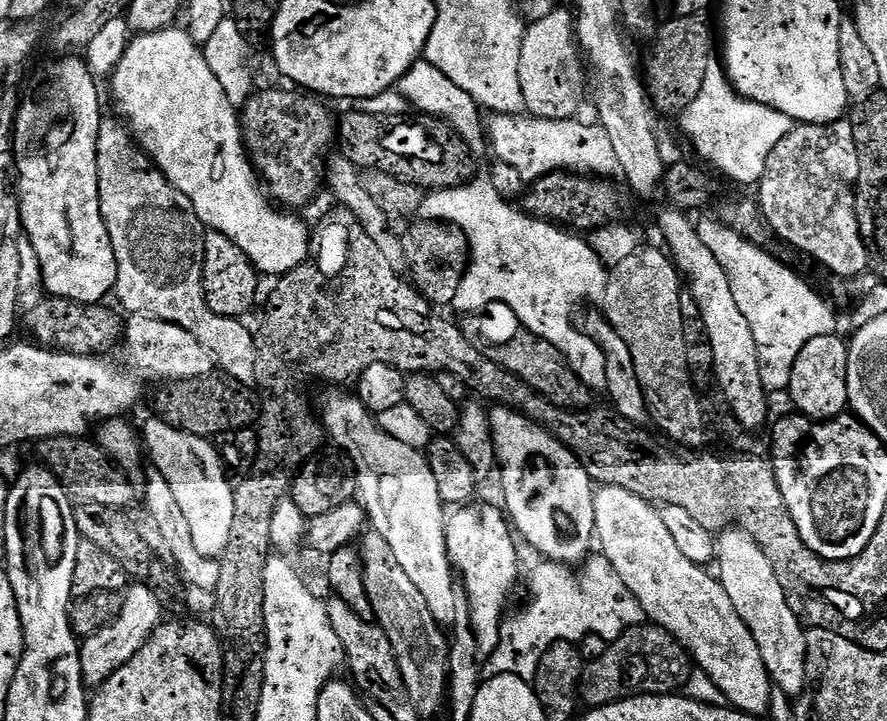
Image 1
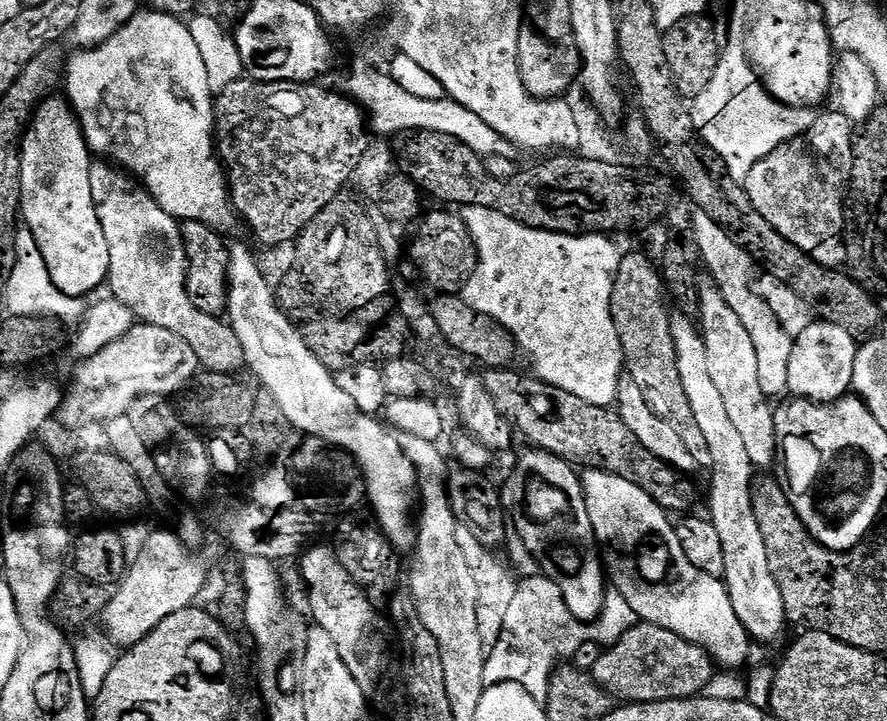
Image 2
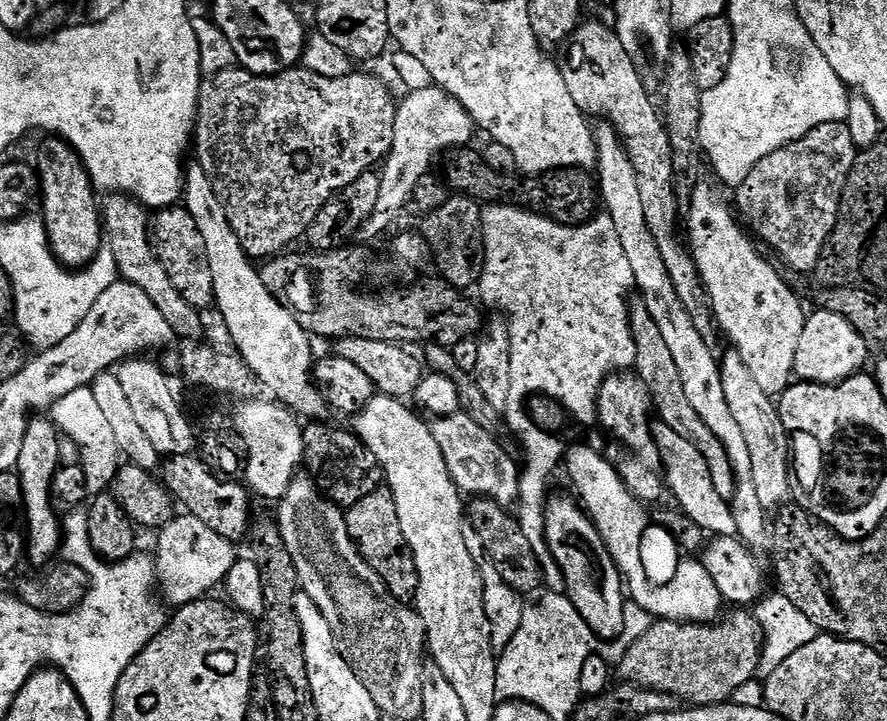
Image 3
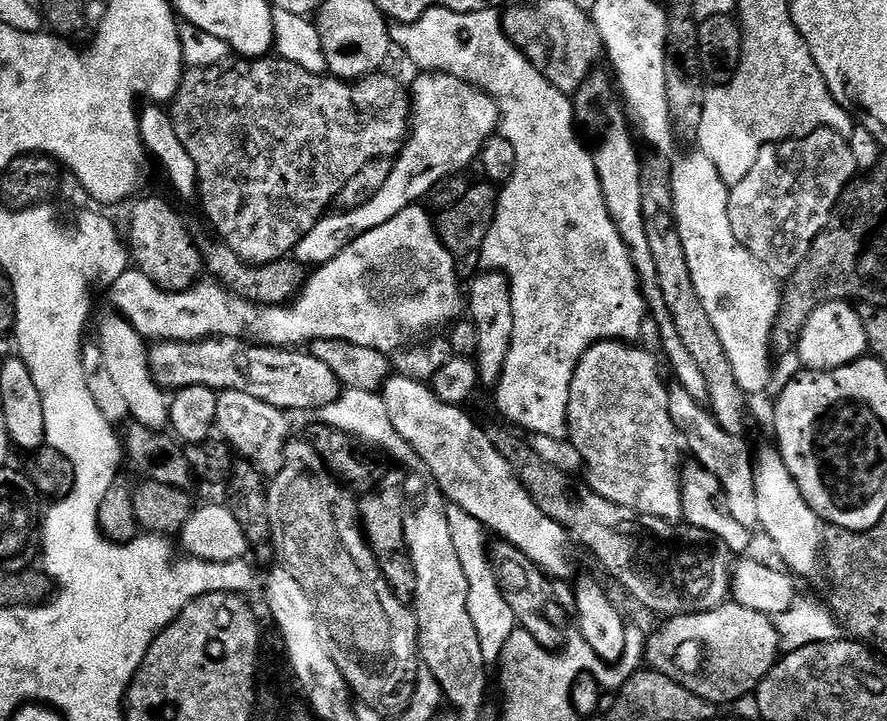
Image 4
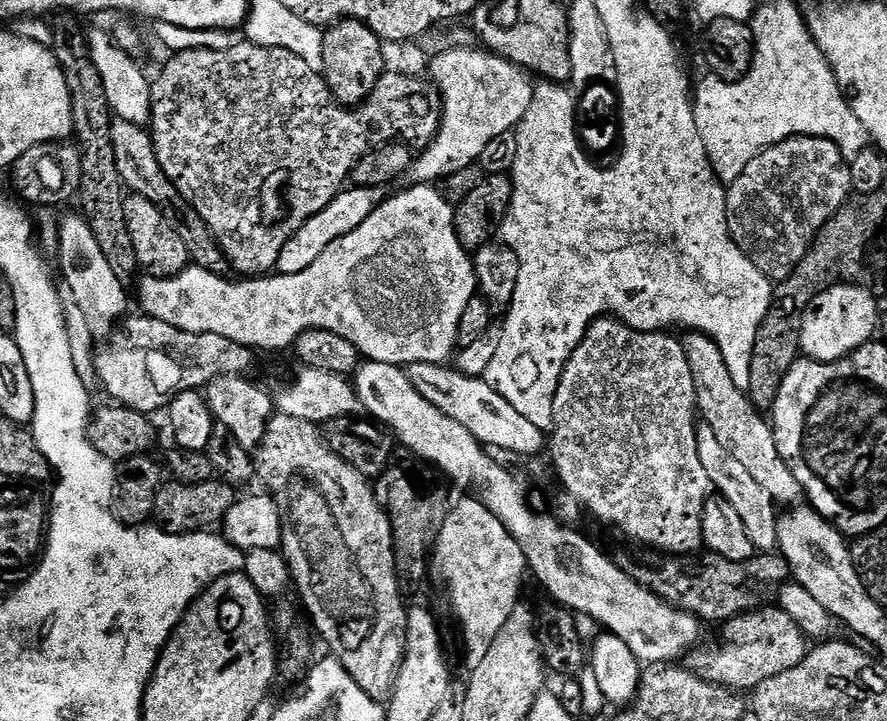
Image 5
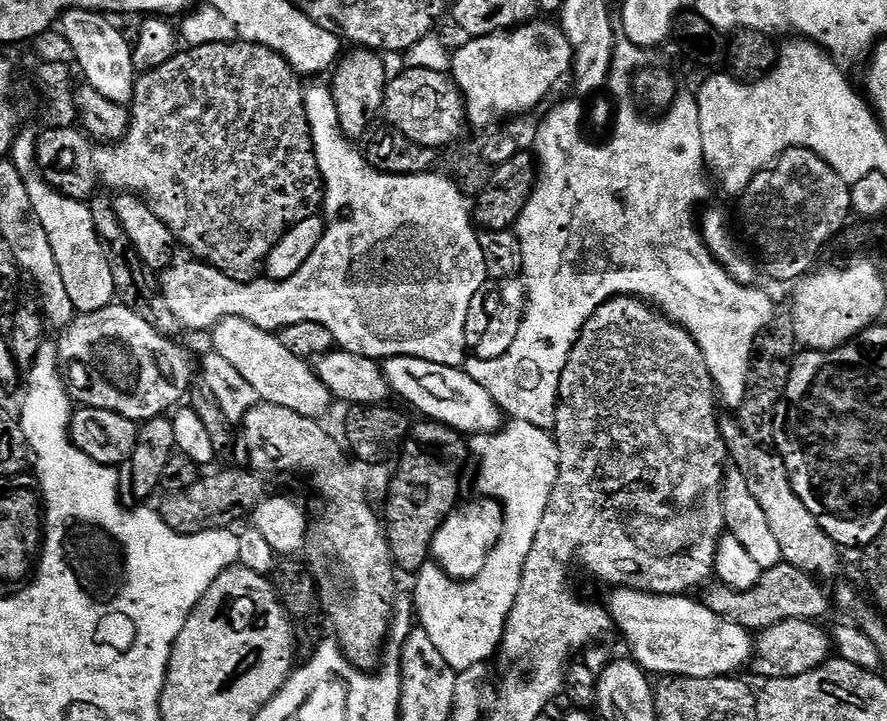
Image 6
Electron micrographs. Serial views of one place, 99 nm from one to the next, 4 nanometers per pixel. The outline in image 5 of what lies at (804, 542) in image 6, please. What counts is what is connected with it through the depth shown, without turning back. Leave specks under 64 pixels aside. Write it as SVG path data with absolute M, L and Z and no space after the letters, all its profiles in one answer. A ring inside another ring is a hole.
M689 331L682 343L686 362L690 362L690 374L694 374L694 390L696 391L696 407L703 423L714 430L718 442L726 446L726 450L754 477L754 482L766 490L766 494L777 505L792 506L801 499L800 484L794 474L786 466L782 454L778 454L776 439L772 433L772 425L765 413L752 404L745 389L734 386L734 378L730 378L730 368L726 366L726 358L722 358L722 350L702 332Z

